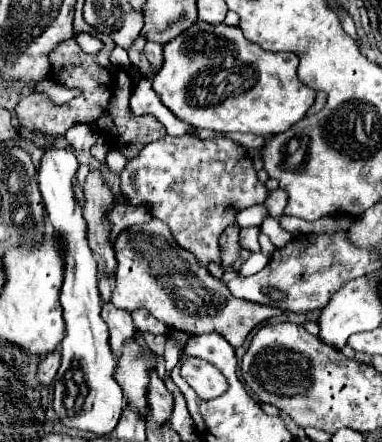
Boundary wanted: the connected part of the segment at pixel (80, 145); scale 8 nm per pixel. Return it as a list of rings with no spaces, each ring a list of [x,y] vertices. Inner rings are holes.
[[[75,125],[65,133],[65,141],[77,151],[89,151],[95,145],[97,137],[99,133],[89,125]]]

